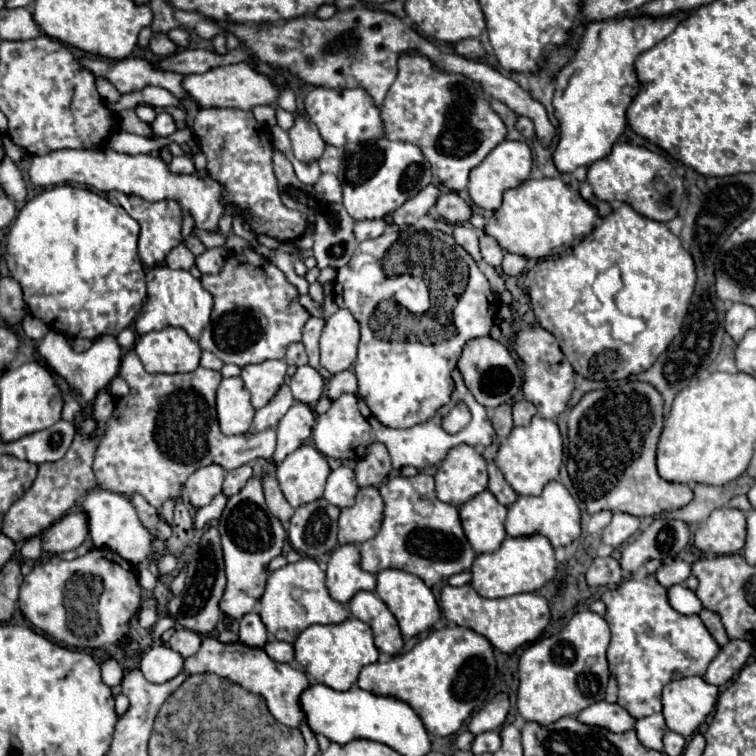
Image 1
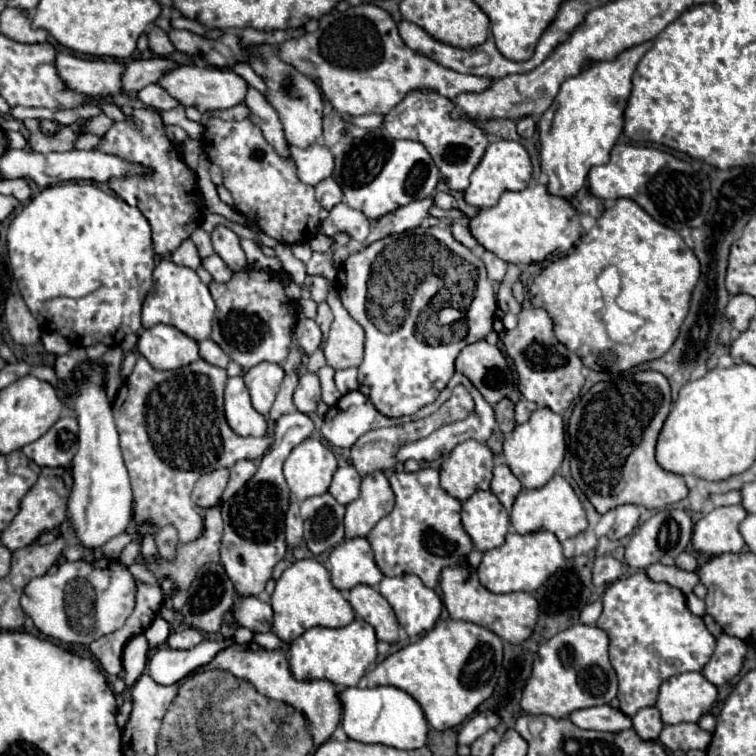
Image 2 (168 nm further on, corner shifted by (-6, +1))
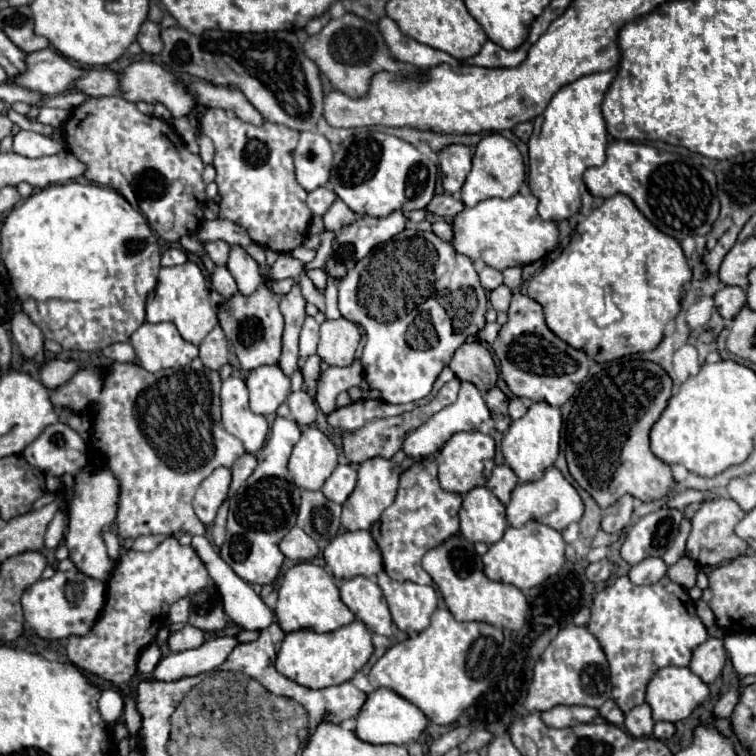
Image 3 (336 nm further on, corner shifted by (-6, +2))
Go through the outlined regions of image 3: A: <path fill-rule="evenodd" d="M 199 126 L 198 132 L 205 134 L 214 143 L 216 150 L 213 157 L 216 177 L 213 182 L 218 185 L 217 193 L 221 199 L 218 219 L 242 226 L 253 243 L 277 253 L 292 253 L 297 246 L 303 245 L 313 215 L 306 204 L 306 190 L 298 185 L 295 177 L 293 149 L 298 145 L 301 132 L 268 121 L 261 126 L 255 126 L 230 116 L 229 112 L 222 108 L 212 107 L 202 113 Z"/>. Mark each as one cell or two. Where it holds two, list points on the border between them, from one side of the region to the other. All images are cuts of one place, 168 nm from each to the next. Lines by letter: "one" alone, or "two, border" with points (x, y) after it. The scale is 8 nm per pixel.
A: one

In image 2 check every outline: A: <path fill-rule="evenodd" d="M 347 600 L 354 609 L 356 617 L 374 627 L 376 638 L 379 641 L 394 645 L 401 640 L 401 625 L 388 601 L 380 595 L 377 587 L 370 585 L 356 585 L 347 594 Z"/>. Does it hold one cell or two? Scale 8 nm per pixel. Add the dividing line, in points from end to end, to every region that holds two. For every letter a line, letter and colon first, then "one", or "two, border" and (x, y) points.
A: one

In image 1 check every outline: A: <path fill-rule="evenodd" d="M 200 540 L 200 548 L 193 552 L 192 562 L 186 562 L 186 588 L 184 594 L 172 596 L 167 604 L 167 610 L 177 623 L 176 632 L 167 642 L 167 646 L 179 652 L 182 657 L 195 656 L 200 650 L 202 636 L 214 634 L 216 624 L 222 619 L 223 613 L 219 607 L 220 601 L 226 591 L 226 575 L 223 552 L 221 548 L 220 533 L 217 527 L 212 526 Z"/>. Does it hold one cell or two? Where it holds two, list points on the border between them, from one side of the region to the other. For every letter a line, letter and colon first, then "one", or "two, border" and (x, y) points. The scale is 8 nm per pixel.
A: two, border (177, 626), (192, 629), (201, 636)

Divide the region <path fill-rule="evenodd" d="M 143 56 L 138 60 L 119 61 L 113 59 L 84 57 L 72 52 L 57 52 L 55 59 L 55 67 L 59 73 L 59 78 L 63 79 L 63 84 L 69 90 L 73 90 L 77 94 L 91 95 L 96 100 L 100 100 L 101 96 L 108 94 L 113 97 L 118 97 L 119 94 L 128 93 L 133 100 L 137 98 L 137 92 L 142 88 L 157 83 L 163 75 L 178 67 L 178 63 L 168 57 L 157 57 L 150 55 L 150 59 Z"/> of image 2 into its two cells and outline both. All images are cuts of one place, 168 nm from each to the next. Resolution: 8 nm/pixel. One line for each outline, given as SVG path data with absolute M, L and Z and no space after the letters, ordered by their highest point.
M57 52L55 59L55 67L59 73L59 78L63 79L63 84L69 90L73 90L77 94L91 95L96 100L100 100L101 96L108 94L118 97L116 93L121 93L123 70L127 66L126 61L113 59L84 57L72 52Z
M150 55L150 59L143 56L138 60L126 61L127 66L123 70L122 93L126 91L133 100L137 98L137 92L142 88L157 83L163 75L178 67L178 63L168 57L157 57Z

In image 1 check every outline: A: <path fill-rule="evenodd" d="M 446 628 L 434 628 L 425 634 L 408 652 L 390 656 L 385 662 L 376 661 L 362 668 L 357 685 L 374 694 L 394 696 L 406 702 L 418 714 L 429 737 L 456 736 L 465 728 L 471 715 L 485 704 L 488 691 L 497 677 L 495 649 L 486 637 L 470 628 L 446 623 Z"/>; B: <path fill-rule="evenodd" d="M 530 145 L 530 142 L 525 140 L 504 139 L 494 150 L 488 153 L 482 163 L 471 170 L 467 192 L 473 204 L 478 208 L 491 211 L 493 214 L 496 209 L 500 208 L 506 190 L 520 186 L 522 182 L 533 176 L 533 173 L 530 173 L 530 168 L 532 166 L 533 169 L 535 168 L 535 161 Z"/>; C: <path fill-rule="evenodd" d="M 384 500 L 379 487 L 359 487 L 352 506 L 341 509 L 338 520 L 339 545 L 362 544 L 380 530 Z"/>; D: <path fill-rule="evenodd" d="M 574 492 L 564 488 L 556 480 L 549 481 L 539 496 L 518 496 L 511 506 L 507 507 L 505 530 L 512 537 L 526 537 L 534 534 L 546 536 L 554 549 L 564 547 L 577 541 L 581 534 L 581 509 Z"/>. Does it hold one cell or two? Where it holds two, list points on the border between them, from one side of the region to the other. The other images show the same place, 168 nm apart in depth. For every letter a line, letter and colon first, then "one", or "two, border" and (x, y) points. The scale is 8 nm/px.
A: one
B: one
C: one
D: one

